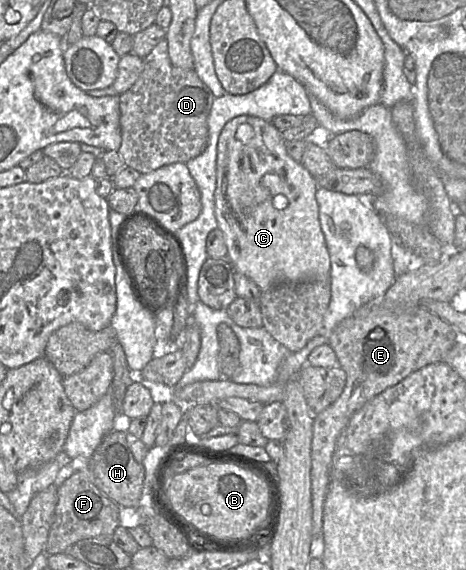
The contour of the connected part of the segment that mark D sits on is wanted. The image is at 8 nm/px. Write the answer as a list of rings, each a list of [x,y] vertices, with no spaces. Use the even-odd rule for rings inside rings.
[[[165,39],[143,60],[144,68],[138,80],[129,90],[119,95],[122,142],[118,152],[127,166],[141,174],[148,174],[163,166],[187,163],[206,149],[208,116],[215,96],[194,70],[181,69],[172,64]]]

